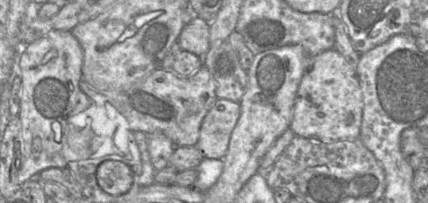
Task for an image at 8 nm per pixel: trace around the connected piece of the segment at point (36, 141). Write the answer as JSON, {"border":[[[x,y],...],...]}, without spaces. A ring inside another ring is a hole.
{"border":[[[52,31],[45,36],[31,42],[29,45],[24,46],[19,55],[17,56],[17,73],[21,76],[21,99],[20,99],[20,111],[18,118],[20,120],[20,130],[22,136],[22,154],[21,154],[21,166],[17,175],[18,184],[22,185],[26,181],[37,178],[38,175],[45,169],[66,168],[71,161],[78,161],[84,159],[95,159],[107,155],[118,155],[122,157],[122,161],[125,159],[131,159],[131,154],[128,148],[128,138],[133,131],[129,127],[127,119],[111,104],[106,103],[99,105],[93,102],[80,88],[80,81],[82,77],[82,65],[83,65],[83,50],[74,37],[71,31]]]}

